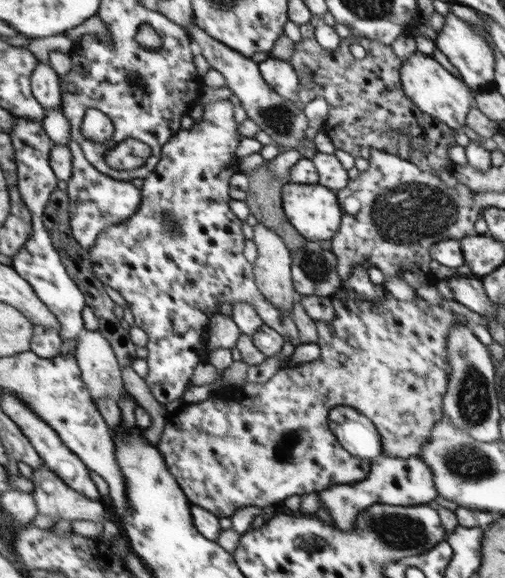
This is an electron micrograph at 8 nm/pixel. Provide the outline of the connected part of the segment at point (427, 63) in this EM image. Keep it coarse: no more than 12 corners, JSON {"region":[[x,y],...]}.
{"region":[[424,52],[404,57],[401,84],[425,114],[464,126],[474,96]]}

